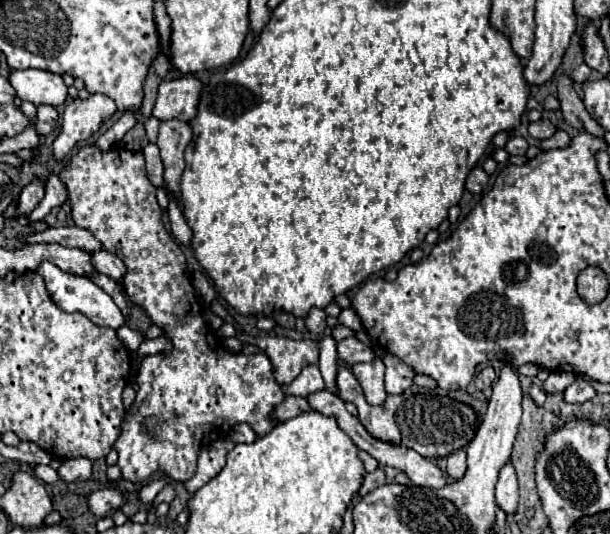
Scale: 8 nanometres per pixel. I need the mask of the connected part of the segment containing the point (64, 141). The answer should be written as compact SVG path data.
M91 94L87 100L71 100L63 112L61 132L53 140L55 158L63 160L75 144L85 142L99 130L101 122L111 120L115 112L115 102L105 94Z

